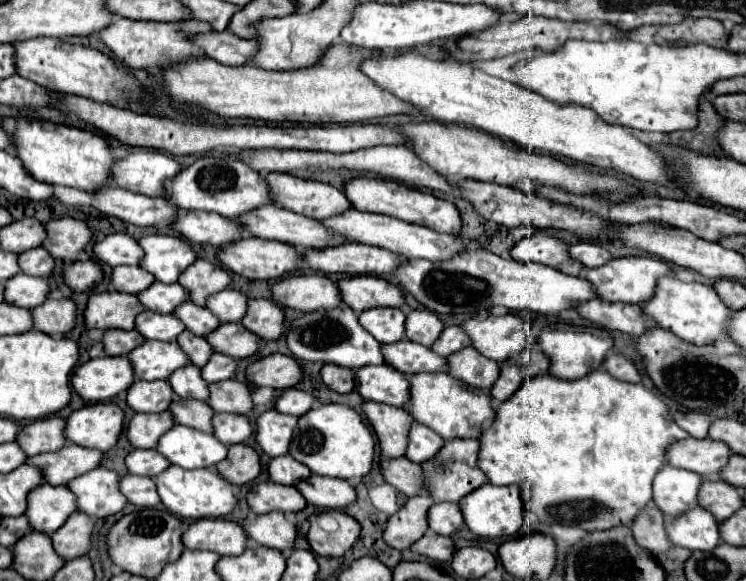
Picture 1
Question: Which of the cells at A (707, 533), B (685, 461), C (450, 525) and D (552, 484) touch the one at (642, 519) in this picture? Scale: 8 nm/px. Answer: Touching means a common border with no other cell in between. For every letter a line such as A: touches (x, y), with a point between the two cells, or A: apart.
A: touches (665, 532)
B: apart
C: apart
D: touches (638, 511)

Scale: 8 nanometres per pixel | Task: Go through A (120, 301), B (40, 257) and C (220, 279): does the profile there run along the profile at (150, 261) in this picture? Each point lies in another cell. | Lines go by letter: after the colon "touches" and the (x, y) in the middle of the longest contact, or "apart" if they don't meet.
A: apart
B: apart
C: touches (185, 269)

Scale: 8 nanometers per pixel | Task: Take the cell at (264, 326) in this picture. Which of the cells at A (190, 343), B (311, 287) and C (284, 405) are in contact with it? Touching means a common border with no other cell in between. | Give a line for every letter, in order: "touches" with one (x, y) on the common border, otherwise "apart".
A: apart
B: touches (275, 302)
C: apart

